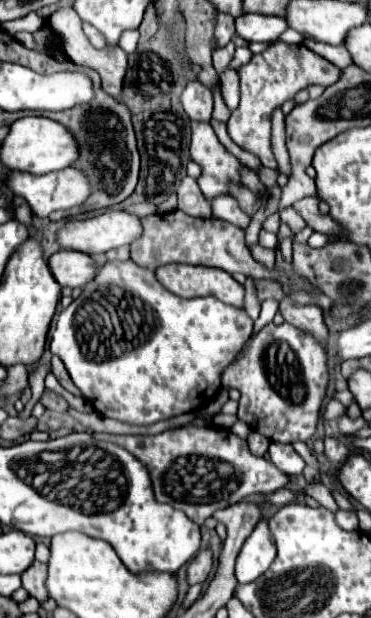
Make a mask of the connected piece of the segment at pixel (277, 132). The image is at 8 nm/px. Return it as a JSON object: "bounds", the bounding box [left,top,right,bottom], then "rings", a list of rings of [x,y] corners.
{"bounds":[271,108,289,176],"rings":[[[275,108],[273,116],[271,116],[271,146],[273,146],[273,154],[277,158],[279,170],[283,170],[289,176],[289,154],[285,148],[285,116],[281,112],[281,108]]]}

